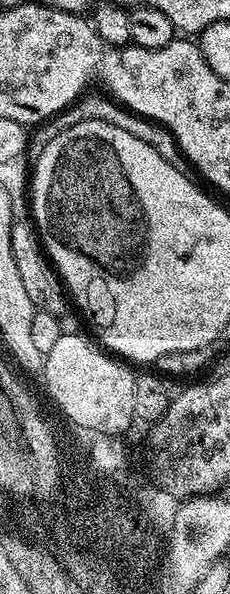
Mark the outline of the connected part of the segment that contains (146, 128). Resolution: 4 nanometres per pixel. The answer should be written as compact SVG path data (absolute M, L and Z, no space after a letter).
M85 93L76 99L74 108L61 110L59 114L55 114L53 118L49 118L46 122L41 122L39 126L31 131L26 151L27 157L30 156L29 159L40 158L46 144L50 144L50 140L54 136L58 136L58 132L64 132L66 128L70 128L74 124L80 124L82 120L102 120L106 124L114 124L114 128L122 128L122 132L130 132L130 136L138 136L138 140L150 144L150 148L154 148L154 152L158 152L158 156L162 156L162 160L166 160L171 166L183 167L185 165L184 154L180 151L180 145L178 145L175 136L170 131L161 128L157 123L149 119L141 118L139 114L135 114L127 106L120 105L115 98L107 93L92 93Z

